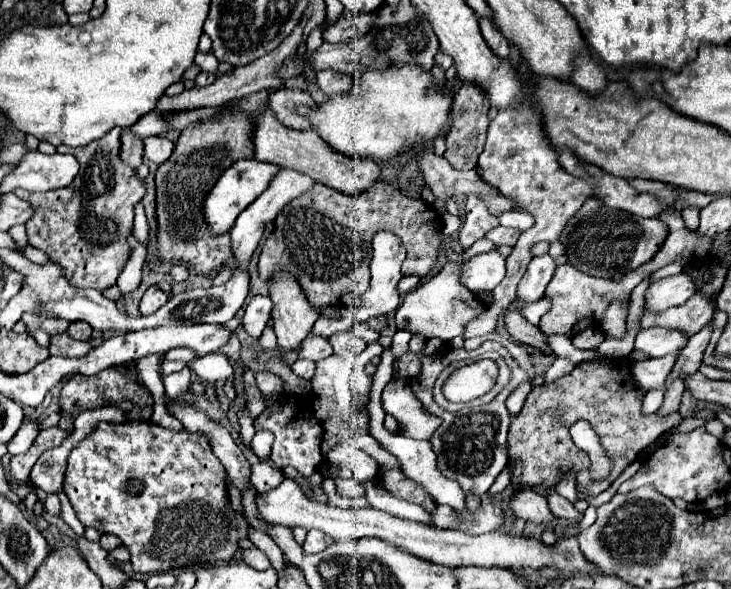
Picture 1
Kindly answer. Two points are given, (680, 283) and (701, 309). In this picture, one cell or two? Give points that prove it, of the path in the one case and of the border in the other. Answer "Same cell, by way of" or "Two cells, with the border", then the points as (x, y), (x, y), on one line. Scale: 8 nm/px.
Two cells, with the border (645, 307), (649, 307), (654, 311), (665, 311), (671, 307), (682, 306), (698, 290)

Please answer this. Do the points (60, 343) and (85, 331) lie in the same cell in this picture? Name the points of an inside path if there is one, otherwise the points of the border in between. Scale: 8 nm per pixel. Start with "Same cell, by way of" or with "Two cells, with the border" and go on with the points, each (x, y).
Two cells, with the border (67, 331), (70, 334), (70, 337), (75, 338), (75, 340), (89, 341)

